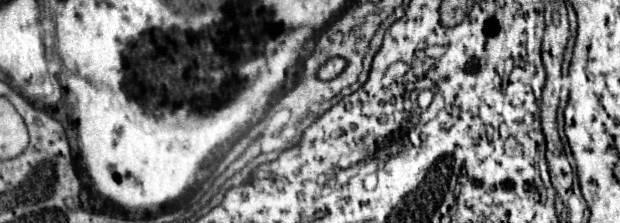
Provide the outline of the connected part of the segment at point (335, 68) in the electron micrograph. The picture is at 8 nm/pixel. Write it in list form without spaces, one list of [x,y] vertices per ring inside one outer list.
[[[332,58],[332,60],[328,60],[322,68],[320,68],[320,72],[318,72],[318,78],[320,80],[332,80],[332,78],[336,78],[344,68],[346,68],[346,60],[344,58]]]

